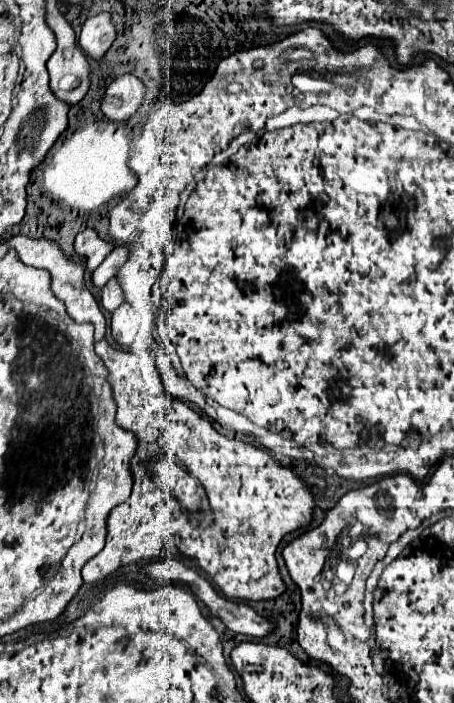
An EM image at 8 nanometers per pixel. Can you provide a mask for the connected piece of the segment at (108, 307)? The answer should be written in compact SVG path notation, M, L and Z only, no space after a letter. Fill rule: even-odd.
M111 279L111 281L107 281L105 287L101 287L99 301L101 301L101 307L105 311L113 311L123 303L123 291L121 291L117 279Z

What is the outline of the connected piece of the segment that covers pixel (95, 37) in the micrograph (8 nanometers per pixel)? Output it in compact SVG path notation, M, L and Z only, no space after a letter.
M99 13L83 23L77 43L89 59L97 61L107 53L113 39L115 39L115 27L111 23L111 15Z

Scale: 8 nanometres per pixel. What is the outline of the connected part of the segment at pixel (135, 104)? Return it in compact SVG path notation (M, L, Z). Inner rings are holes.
M121 75L107 85L101 111L111 121L125 121L139 109L143 97L145 85L135 75Z

